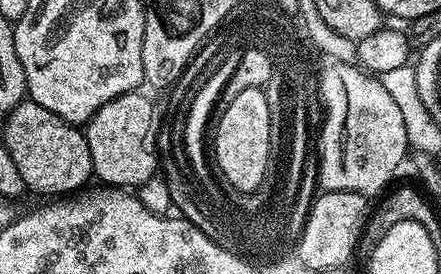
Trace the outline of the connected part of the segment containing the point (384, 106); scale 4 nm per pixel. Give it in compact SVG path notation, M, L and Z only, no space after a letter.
M379 78L374 82L364 82L364 104L350 104L350 110L348 146L344 146L348 148L346 162L326 162L326 178L320 178L320 182L334 186L334 192L357 192L372 198L375 197L375 192L383 193L393 183L391 180L395 178L404 155L407 152L407 156L409 155L406 126L402 123L398 106Z

